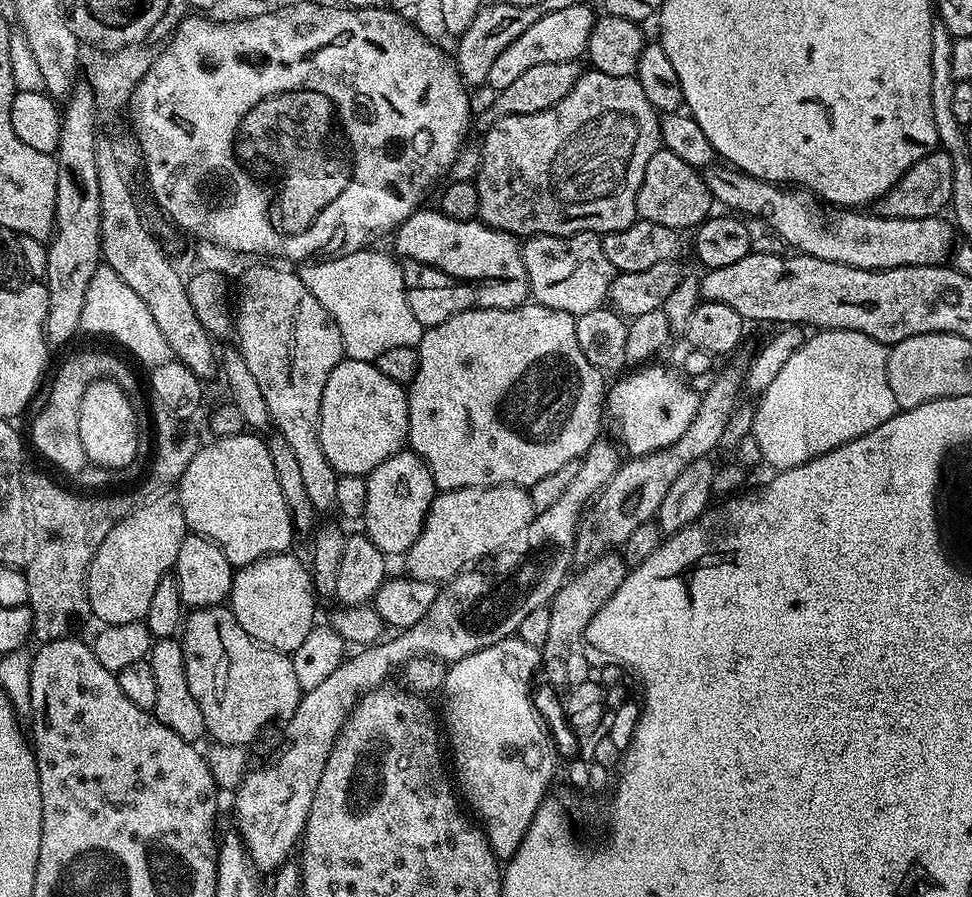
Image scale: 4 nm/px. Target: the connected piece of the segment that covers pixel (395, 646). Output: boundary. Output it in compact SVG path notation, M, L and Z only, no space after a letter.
M434 602L436 612L428 612L422 622L418 622L413 628L406 628L395 633L393 640L385 639L383 642L377 642L371 646L364 646L359 649L357 656L349 655L326 678L326 682L318 682L314 690L303 693L300 698L300 704L294 710L292 719L287 721L288 745L284 748L284 753L277 758L276 764L269 768L264 768L261 772L255 770L249 771L239 788L235 789L236 796L236 825L235 831L243 840L243 844L248 851L249 858L260 870L275 870L289 859L288 856L297 847L298 841L304 835L304 824L310 814L310 806L314 802L314 794L318 790L318 782L322 778L322 770L332 753L334 742L346 722L348 713L352 707L359 702L361 696L366 692L372 692L373 689L380 687L389 679L392 671L403 669L404 665L409 664L416 656L435 656L445 662L456 661L456 632L452 632L452 640L444 636L444 628L452 628L448 624L448 616L444 612L452 612L453 605L440 604Z

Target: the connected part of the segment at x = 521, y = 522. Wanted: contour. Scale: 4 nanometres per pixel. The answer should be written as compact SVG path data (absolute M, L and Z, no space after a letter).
M516 484L440 492L432 501L423 530L403 553L403 571L414 580L450 581L459 572L475 565L472 564L475 560L507 549L527 529L536 513L528 489Z

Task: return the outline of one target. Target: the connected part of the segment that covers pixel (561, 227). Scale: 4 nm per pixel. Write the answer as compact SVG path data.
M595 70L581 74L562 102L538 114L499 117L487 125L486 131L480 148L480 173L474 176L479 219L489 228L510 232L517 238L626 230L638 218L636 199L642 174L646 174L646 162L662 147L660 116L635 76L615 76Z

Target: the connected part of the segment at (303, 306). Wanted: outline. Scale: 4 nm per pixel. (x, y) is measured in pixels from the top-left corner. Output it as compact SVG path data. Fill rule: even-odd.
M252 268L240 288L240 305L234 308L234 336L240 339L238 351L266 397L275 431L286 438L297 455L307 497L319 513L333 511L339 473L322 452L320 407L330 370L345 359L342 334L334 318L306 290L295 271Z

